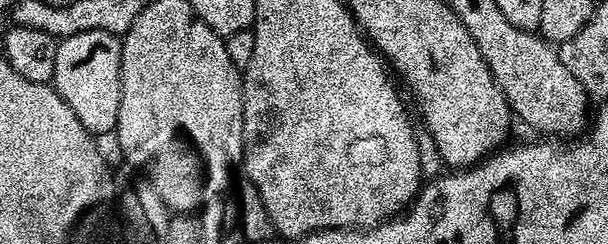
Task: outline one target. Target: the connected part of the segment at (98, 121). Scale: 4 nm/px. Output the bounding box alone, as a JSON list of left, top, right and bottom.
[51,30,122,135]

